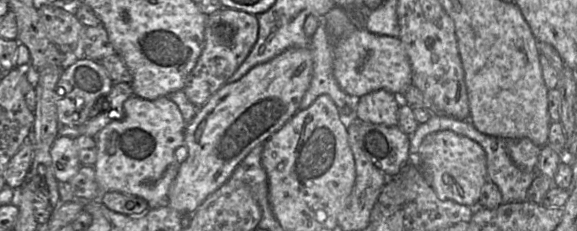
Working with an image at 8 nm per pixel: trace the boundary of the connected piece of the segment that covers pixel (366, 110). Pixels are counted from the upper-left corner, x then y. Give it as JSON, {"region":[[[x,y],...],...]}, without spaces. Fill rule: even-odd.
{"region":[[[388,90],[370,92],[356,101],[356,117],[360,121],[385,126],[398,125],[398,113],[401,106],[399,96]]]}

